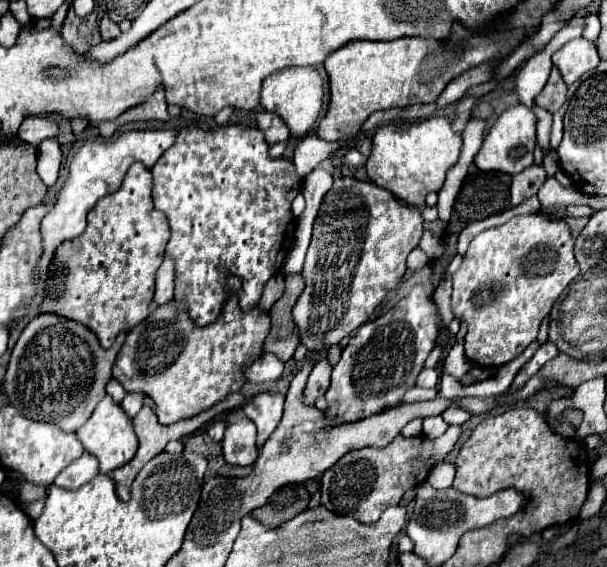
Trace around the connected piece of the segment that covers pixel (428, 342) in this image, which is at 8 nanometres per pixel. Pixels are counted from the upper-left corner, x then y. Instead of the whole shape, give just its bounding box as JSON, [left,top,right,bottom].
[327,283,439,427]

